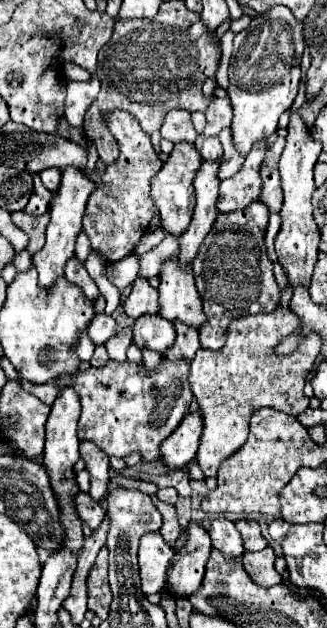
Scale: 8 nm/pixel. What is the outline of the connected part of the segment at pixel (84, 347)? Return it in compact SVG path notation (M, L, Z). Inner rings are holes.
M84 327L82 329L82 333L80 333L80 337L78 337L80 341L74 345L74 353L76 355L80 355L78 359L80 361L90 361L90 357L92 357L92 353L94 353L94 343L92 343L92 339L88 337L88 327Z

